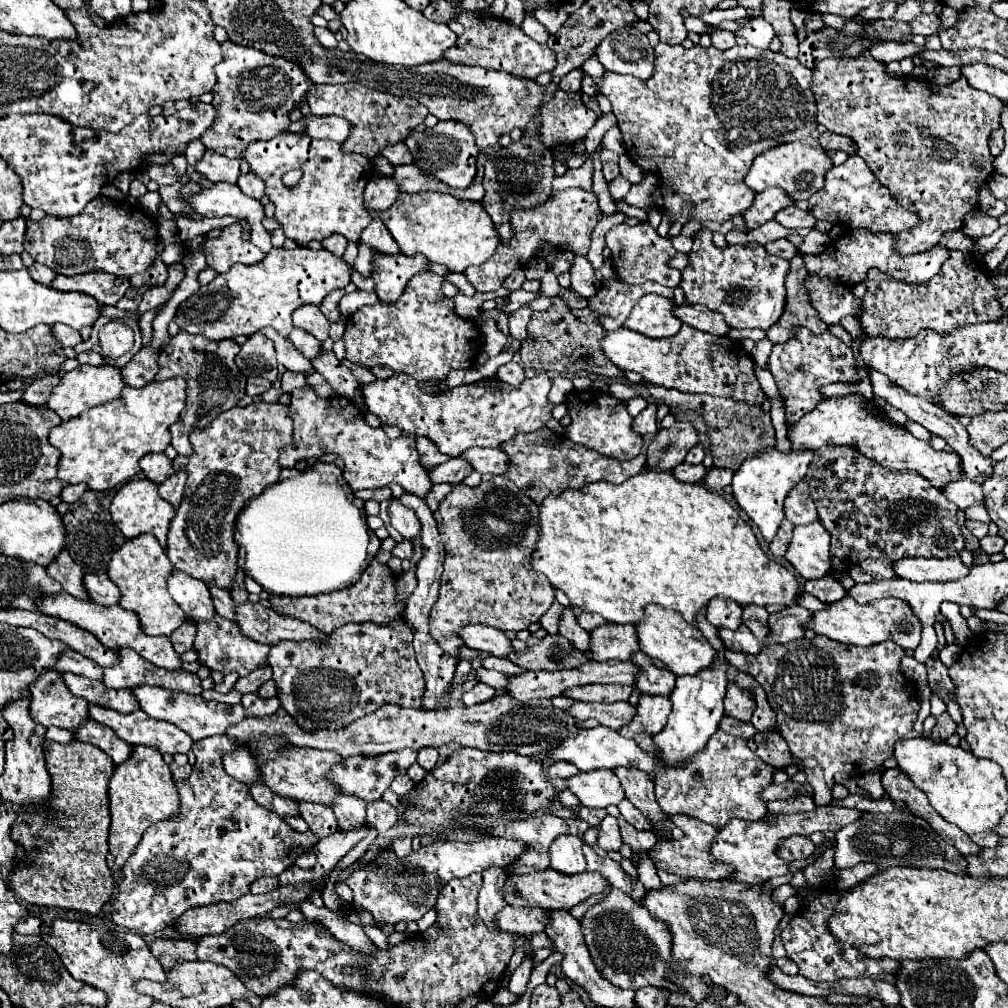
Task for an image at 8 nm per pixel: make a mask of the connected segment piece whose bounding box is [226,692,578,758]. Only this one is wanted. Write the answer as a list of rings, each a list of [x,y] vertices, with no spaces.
[[[498,692],[488,702],[476,704],[476,706],[450,706],[446,710],[412,710],[402,708],[394,704],[384,704],[376,712],[354,720],[346,728],[316,728],[314,732],[306,732],[294,724],[294,718],[280,708],[272,716],[256,718],[246,716],[240,724],[234,724],[230,732],[226,732],[228,740],[246,744],[252,738],[258,738],[262,734],[268,734],[272,738],[284,738],[292,746],[306,746],[306,748],[318,748],[318,750],[332,750],[338,752],[342,758],[364,754],[364,756],[376,756],[386,752],[396,752],[402,748],[420,750],[424,746],[440,748],[444,744],[460,744],[470,746],[486,752],[518,752],[522,756],[532,758],[544,758],[544,754],[550,750],[550,746],[556,746],[562,736],[576,732],[576,722],[572,716],[568,716],[564,710],[556,710],[554,706],[544,706],[538,702],[518,702],[506,692]]]

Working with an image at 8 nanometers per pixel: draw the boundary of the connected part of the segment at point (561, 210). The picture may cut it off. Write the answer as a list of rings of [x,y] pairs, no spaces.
[[[568,188],[568,190],[554,190],[550,194],[550,200],[540,204],[538,208],[530,208],[530,212],[518,212],[510,214],[510,226],[514,228],[514,236],[508,244],[498,244],[494,256],[480,266],[470,266],[464,270],[466,280],[478,290],[498,290],[502,282],[510,276],[510,272],[516,268],[516,262],[520,266],[526,266],[526,262],[540,254],[540,250],[550,244],[556,250],[568,250],[576,256],[584,256],[590,248],[590,234],[598,220],[602,218],[602,212],[598,208],[598,198],[592,192],[586,192],[582,188]]]

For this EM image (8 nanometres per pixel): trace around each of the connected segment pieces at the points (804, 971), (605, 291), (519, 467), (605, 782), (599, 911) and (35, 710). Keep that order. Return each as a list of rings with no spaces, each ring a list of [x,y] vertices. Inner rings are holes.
[[[822,890],[820,896],[816,896],[808,906],[802,908],[802,912],[796,914],[796,918],[790,920],[790,924],[782,930],[782,942],[786,948],[786,956],[794,960],[800,968],[800,974],[810,980],[840,980],[840,978],[876,978],[880,974],[894,974],[898,970],[896,960],[874,960],[868,956],[862,956],[856,948],[834,940],[830,930],[826,928],[826,920],[832,916],[834,904],[838,902],[840,894],[832,890]]]
[[[614,280],[614,282],[600,284],[600,290],[588,298],[588,308],[596,312],[598,324],[602,324],[602,328],[618,330],[622,328],[634,304],[650,292],[672,300],[672,290],[656,282],[648,281],[640,286],[628,286],[628,284],[622,284],[620,280]]]
[[[542,428],[542,432],[518,434],[506,444],[500,444],[500,450],[504,450],[510,458],[510,468],[506,472],[506,478],[510,478],[528,498],[532,498],[538,504],[550,494],[560,494],[566,488],[584,488],[586,484],[598,480],[622,484],[624,480],[640,474],[646,464],[644,454],[624,462],[608,456],[598,456],[596,450],[590,450],[582,444],[574,444],[564,434],[556,434],[548,428]]]
[[[600,768],[594,772],[580,772],[566,778],[568,790],[580,800],[580,806],[586,808],[606,808],[624,800],[624,790],[620,780],[612,770]]]
[[[612,888],[612,892],[600,902],[594,904],[582,918],[582,934],[586,938],[586,946],[590,950],[590,956],[596,964],[596,968],[604,974],[604,978],[608,978],[614,986],[618,988],[630,988],[630,990],[638,990],[644,986],[658,986],[658,988],[666,988],[670,992],[676,992],[678,986],[668,982],[664,978],[666,972],[666,964],[670,958],[670,932],[666,930],[666,926],[658,920],[654,920],[648,910],[644,906],[640,906],[634,898],[630,898],[624,892],[618,892],[616,888]]]
[[[54,670],[42,672],[30,684],[30,716],[44,728],[56,726],[74,732],[88,718],[88,702],[72,696],[62,676]]]

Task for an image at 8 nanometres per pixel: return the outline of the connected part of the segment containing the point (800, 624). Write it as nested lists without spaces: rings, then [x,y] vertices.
[[[794,604],[794,606],[786,606],[780,612],[770,614],[768,618],[768,636],[764,640],[764,644],[786,644],[790,640],[802,638],[804,636],[804,626],[806,622],[812,618],[810,610]]]

